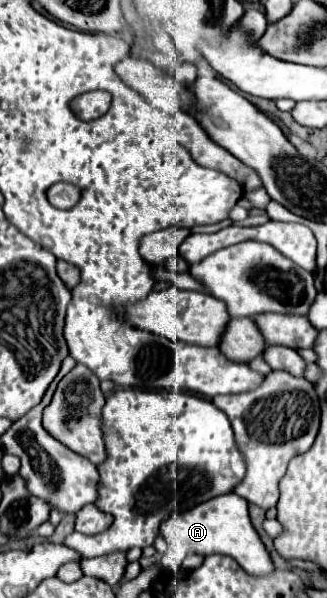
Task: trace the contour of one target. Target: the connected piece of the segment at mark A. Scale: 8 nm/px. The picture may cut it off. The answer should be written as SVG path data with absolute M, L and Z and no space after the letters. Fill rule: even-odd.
M233 492L223 494L219 498L211 498L183 514L173 514L171 518L167 518L167 524L161 526L161 534L165 536L165 540L169 544L183 550L183 552L179 552L181 556L225 554L225 556L231 556L233 560L237 560L237 564L251 576L267 576L267 574L275 572L273 558L271 558L269 550L265 548L261 536L257 534L257 530L251 524L247 500L239 498Z

